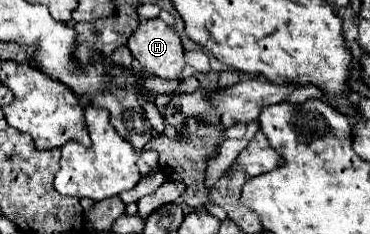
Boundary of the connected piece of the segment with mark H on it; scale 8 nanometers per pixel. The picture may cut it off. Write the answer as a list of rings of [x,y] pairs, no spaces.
[[[161,19],[141,21],[127,45],[139,65],[155,77],[177,79],[185,69],[181,39]]]

